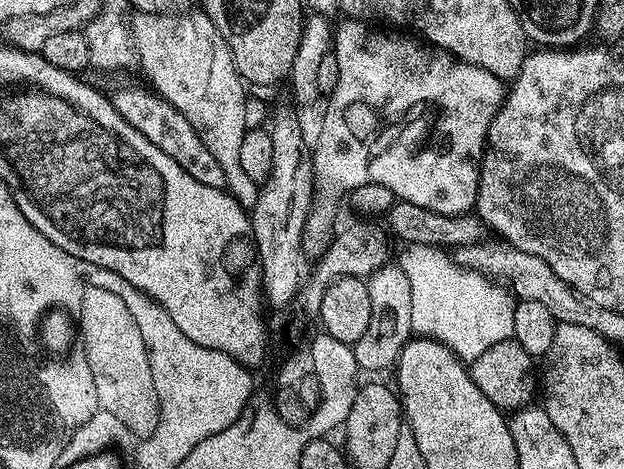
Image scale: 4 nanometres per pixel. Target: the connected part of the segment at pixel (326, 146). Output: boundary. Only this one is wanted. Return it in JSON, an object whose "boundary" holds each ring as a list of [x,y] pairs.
{"boundary":[[[345,18],[341,25],[335,28],[335,51],[339,62],[339,82],[335,90],[327,98],[327,118],[323,118],[323,130],[319,134],[317,143],[311,148],[311,163],[313,165],[313,201],[307,214],[307,222],[303,222],[303,250],[306,257],[321,257],[332,243],[337,224],[337,203],[344,201],[355,186],[364,184],[378,184],[392,190],[397,200],[415,202],[415,206],[423,206],[432,212],[458,216],[470,211],[477,203],[477,187],[481,177],[481,157],[485,154],[485,146],[489,139],[489,127],[507,95],[507,88],[503,81],[487,69],[469,60],[461,60],[453,56],[445,48],[438,48],[424,39],[413,34],[406,34],[401,30],[384,32],[381,28],[372,28],[372,23],[361,18]]]}

